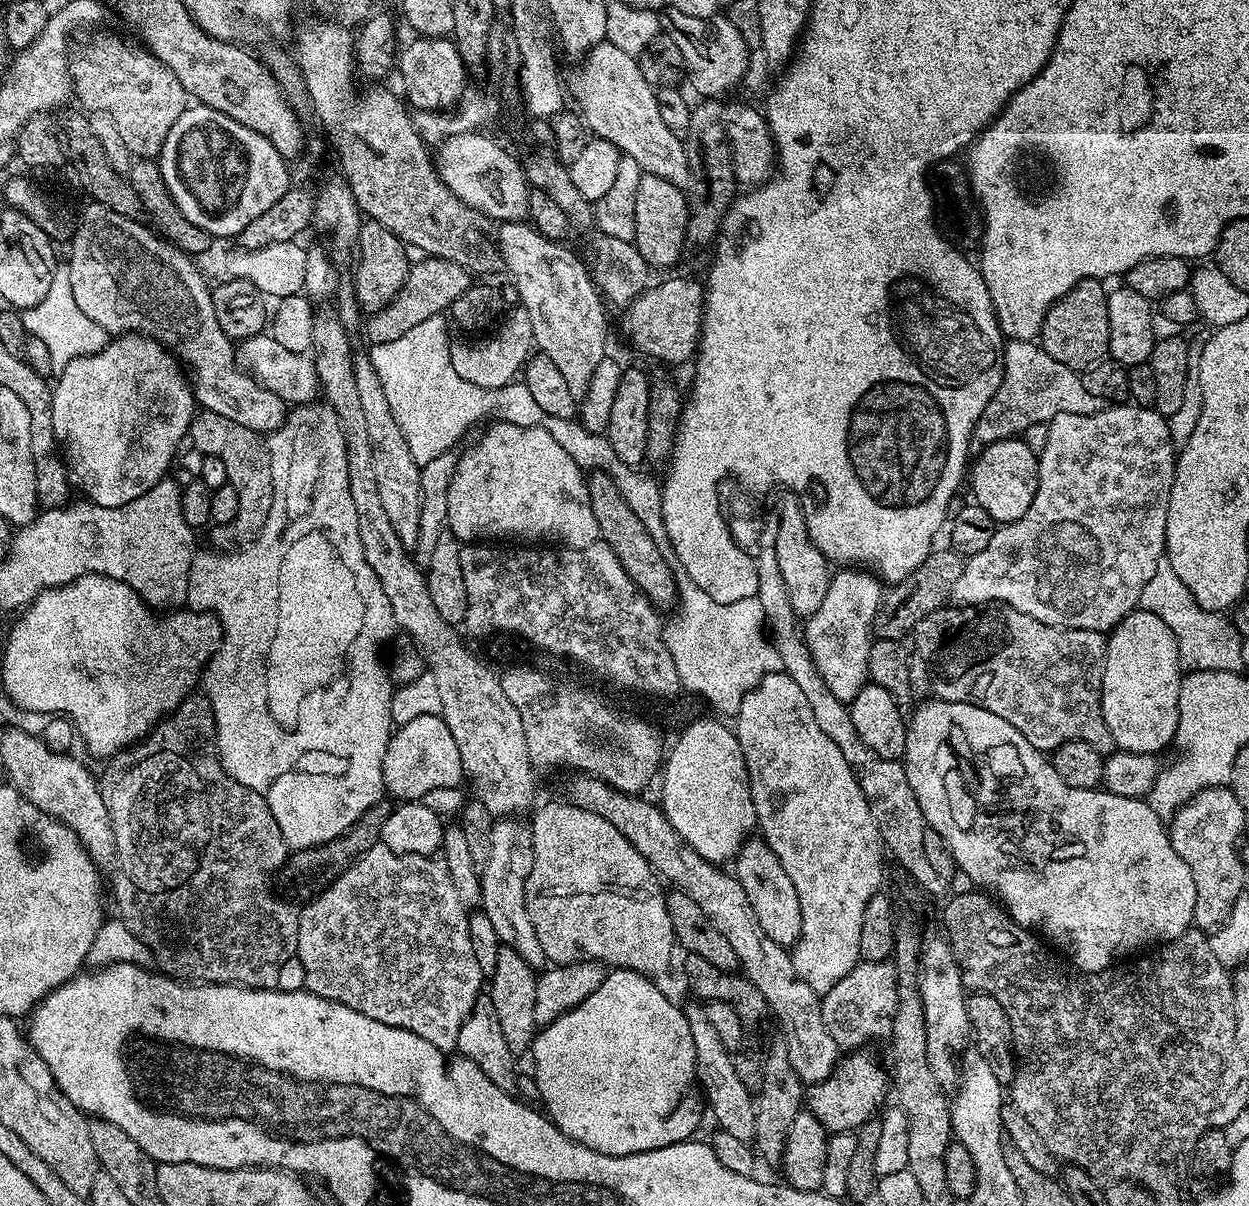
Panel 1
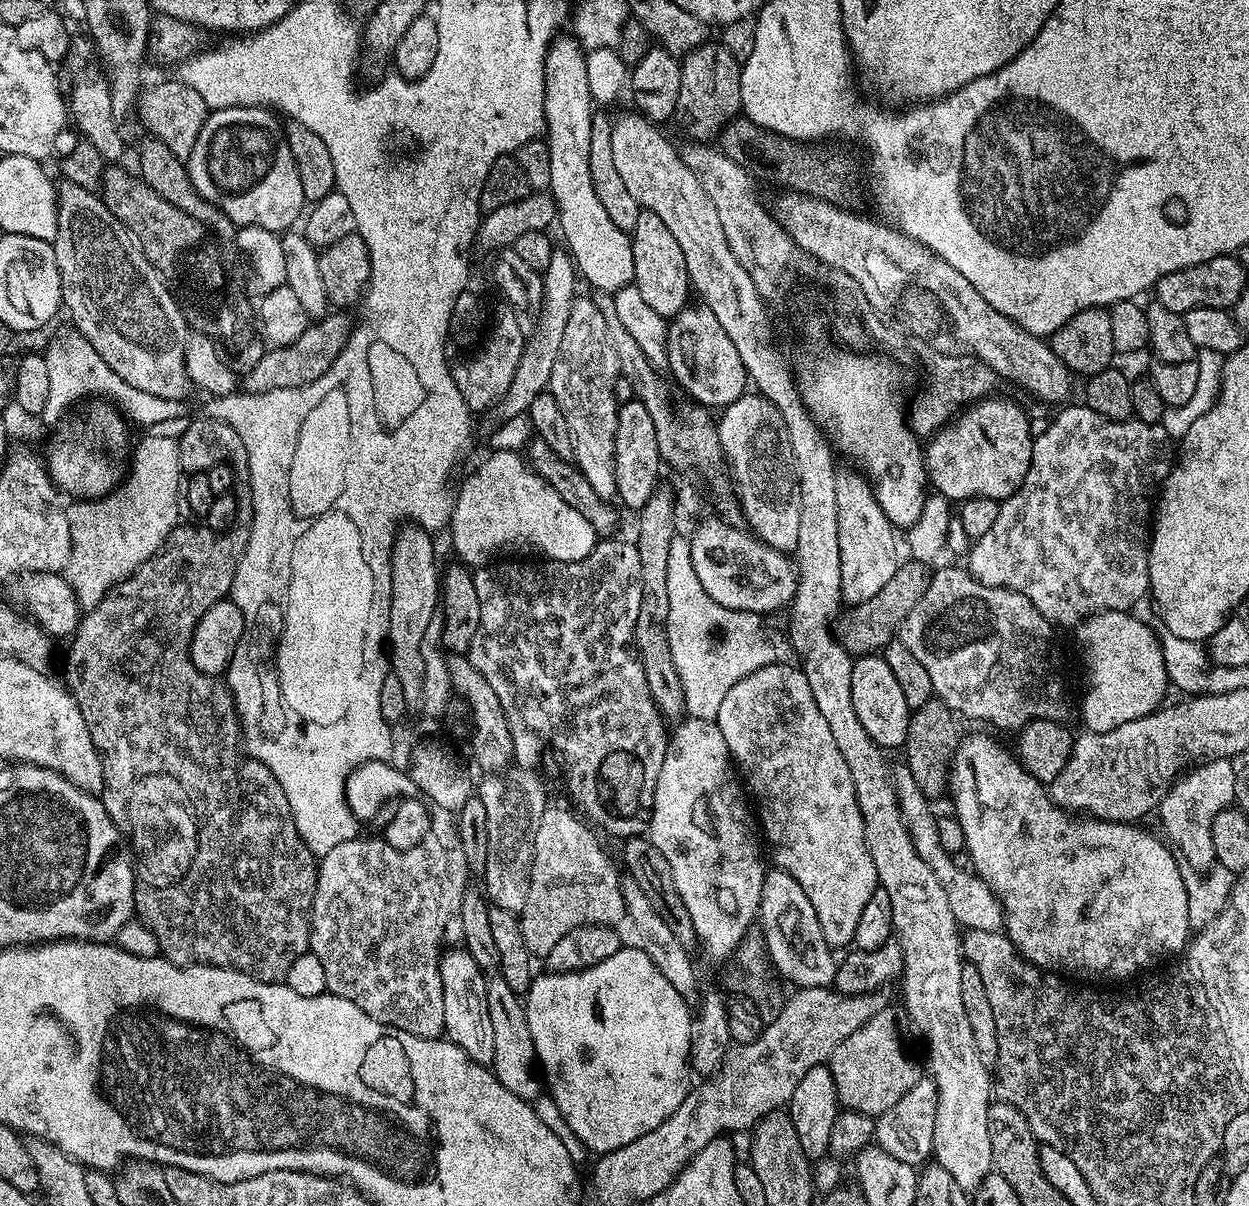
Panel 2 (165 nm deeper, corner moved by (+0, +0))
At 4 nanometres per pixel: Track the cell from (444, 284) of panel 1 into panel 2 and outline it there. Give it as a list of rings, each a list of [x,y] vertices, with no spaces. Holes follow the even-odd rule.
[[[336,310],[315,322],[309,323],[304,333],[294,342],[280,347],[269,347],[258,358],[258,363],[249,372],[243,373],[242,388],[245,392],[269,392],[270,390],[286,390],[301,388],[314,382],[338,358],[344,349],[344,343],[352,333],[353,321],[348,321],[343,311]]]

